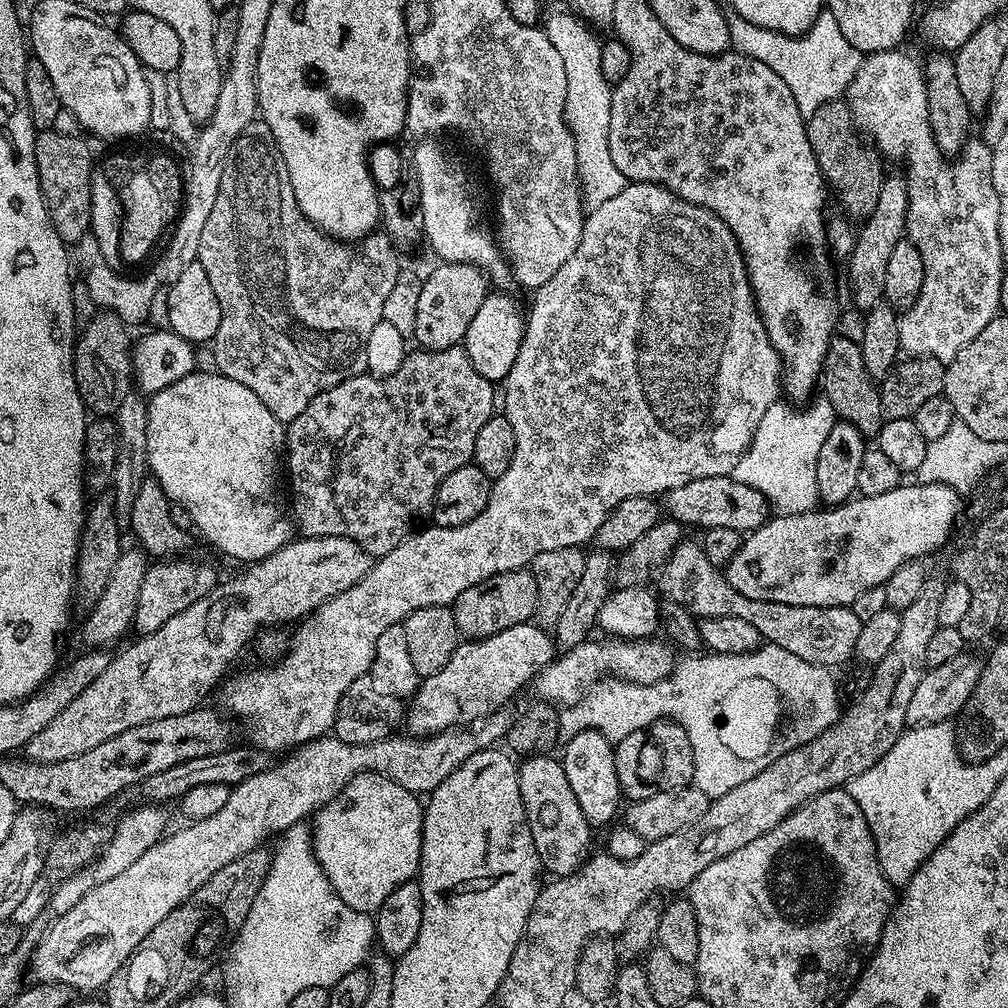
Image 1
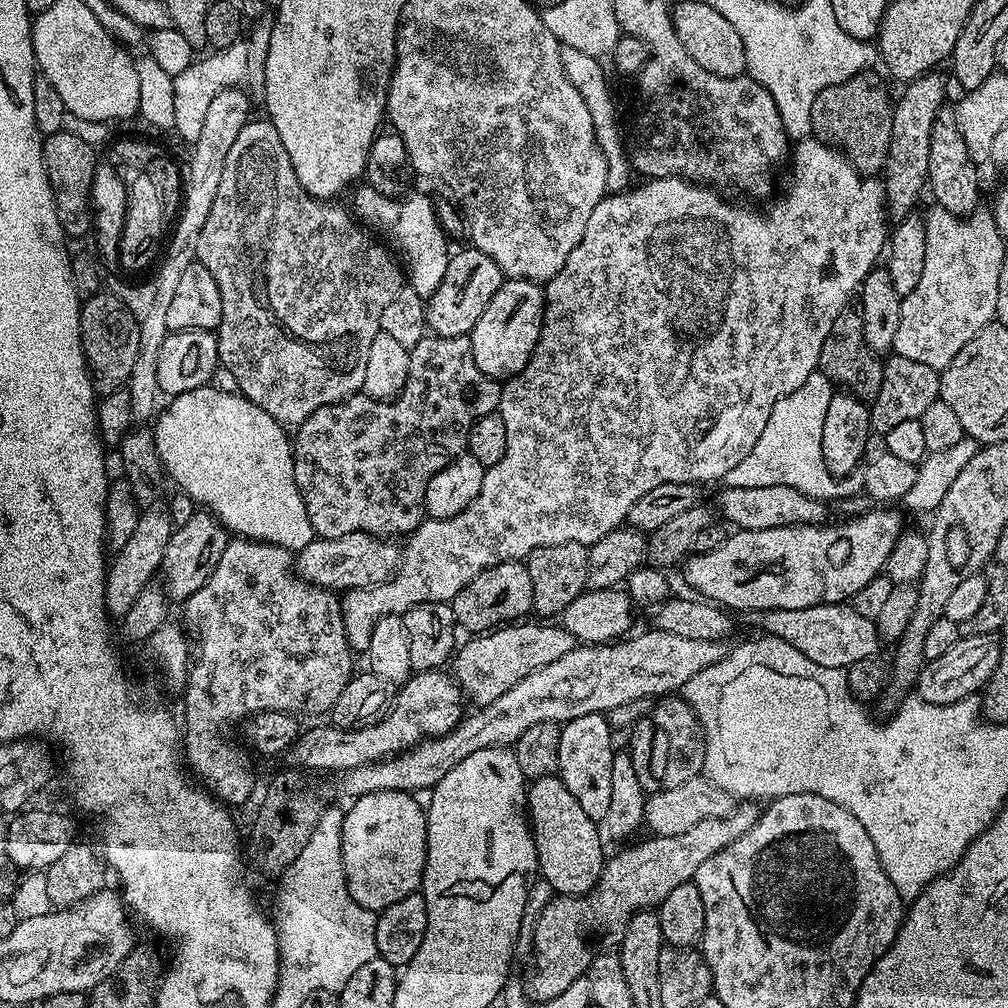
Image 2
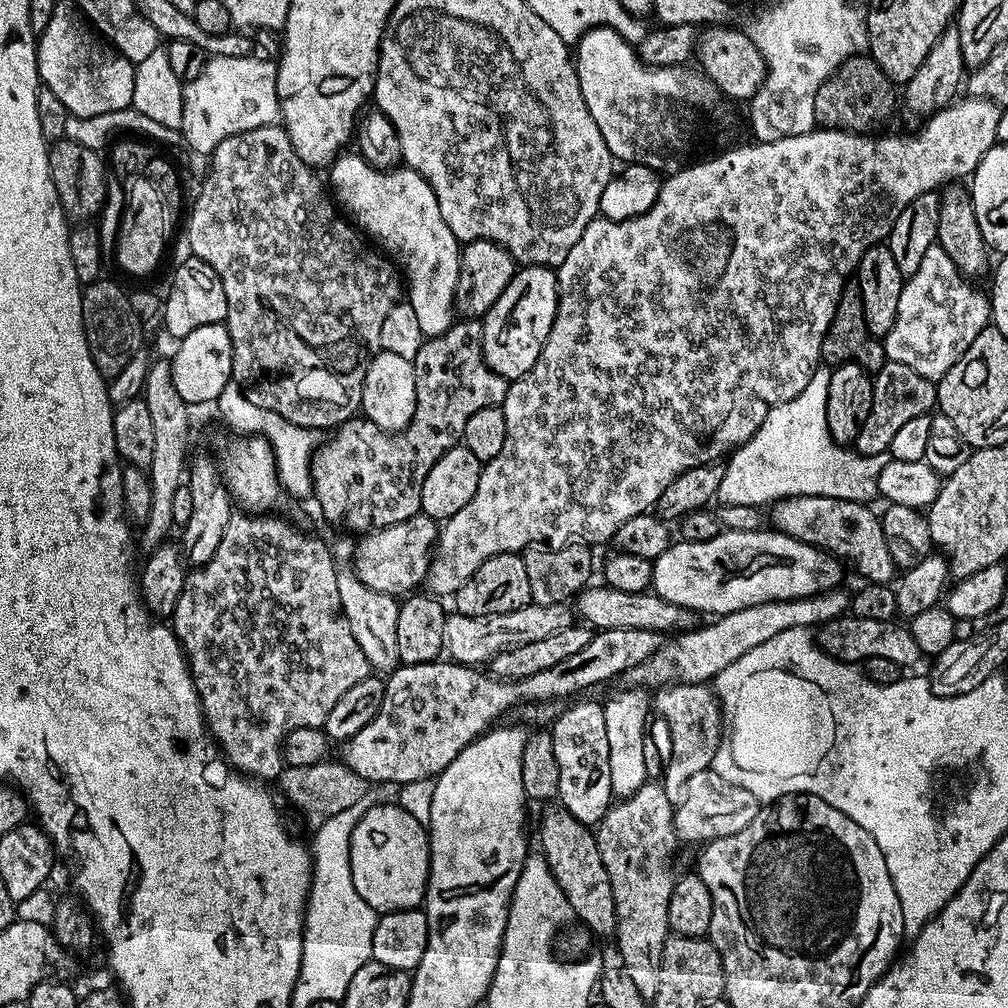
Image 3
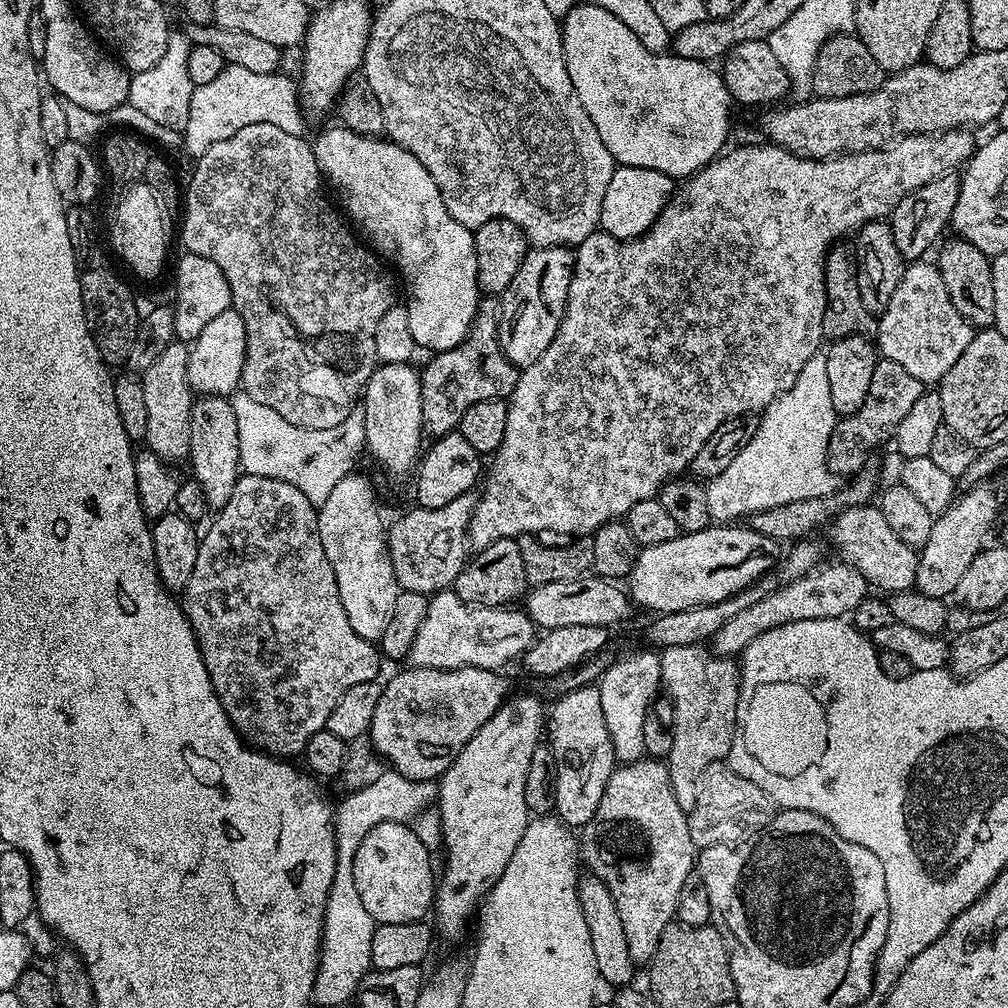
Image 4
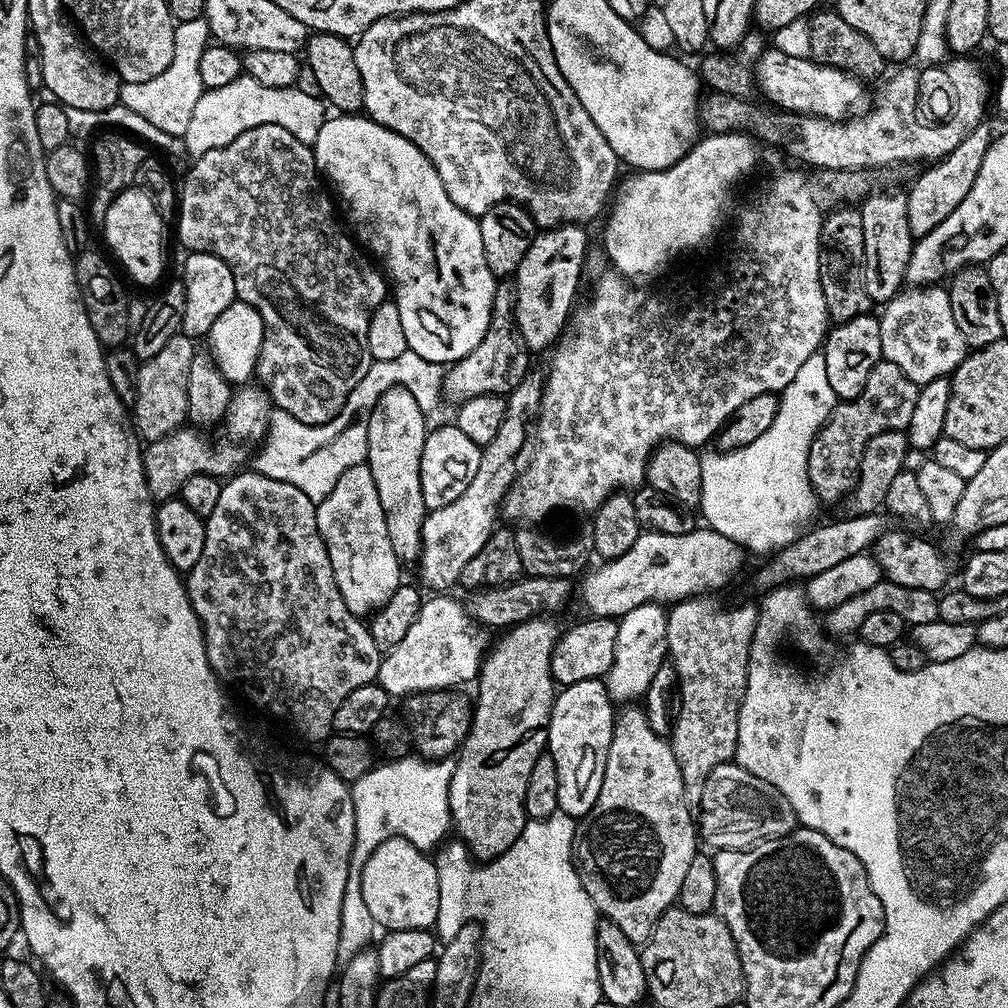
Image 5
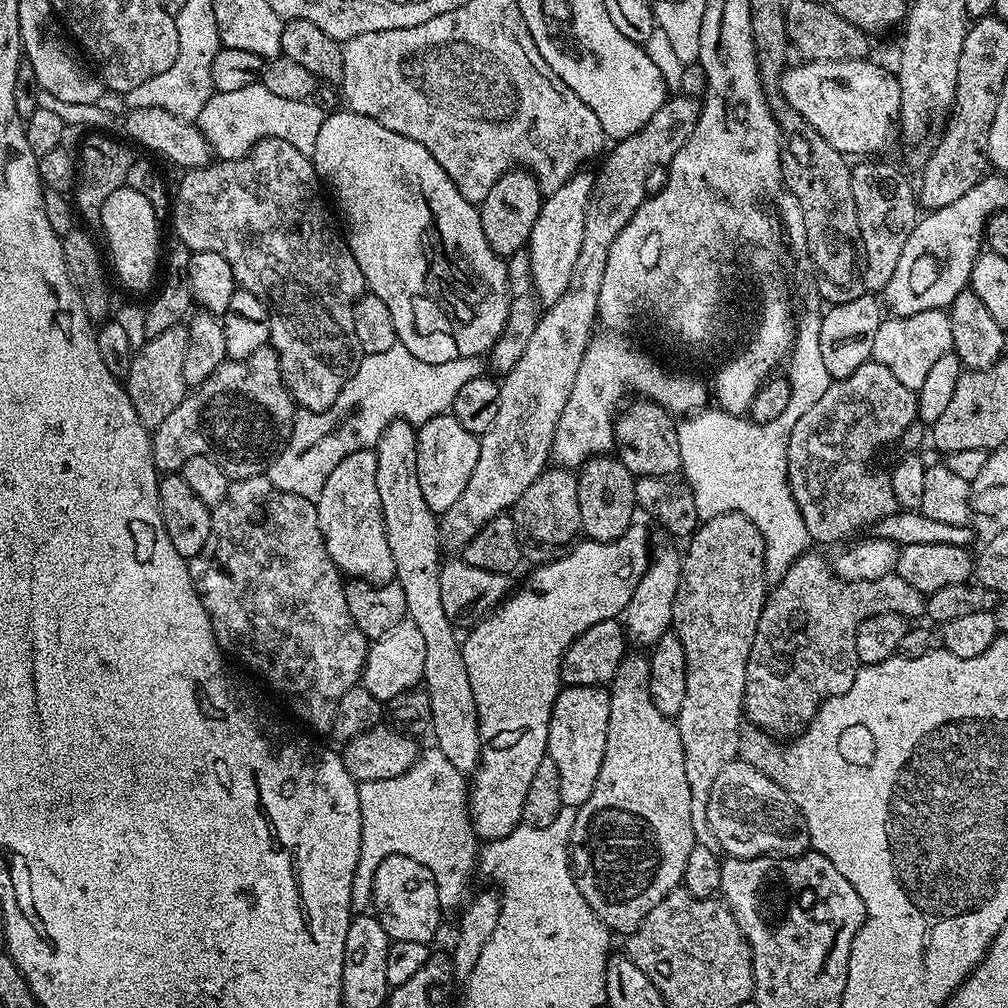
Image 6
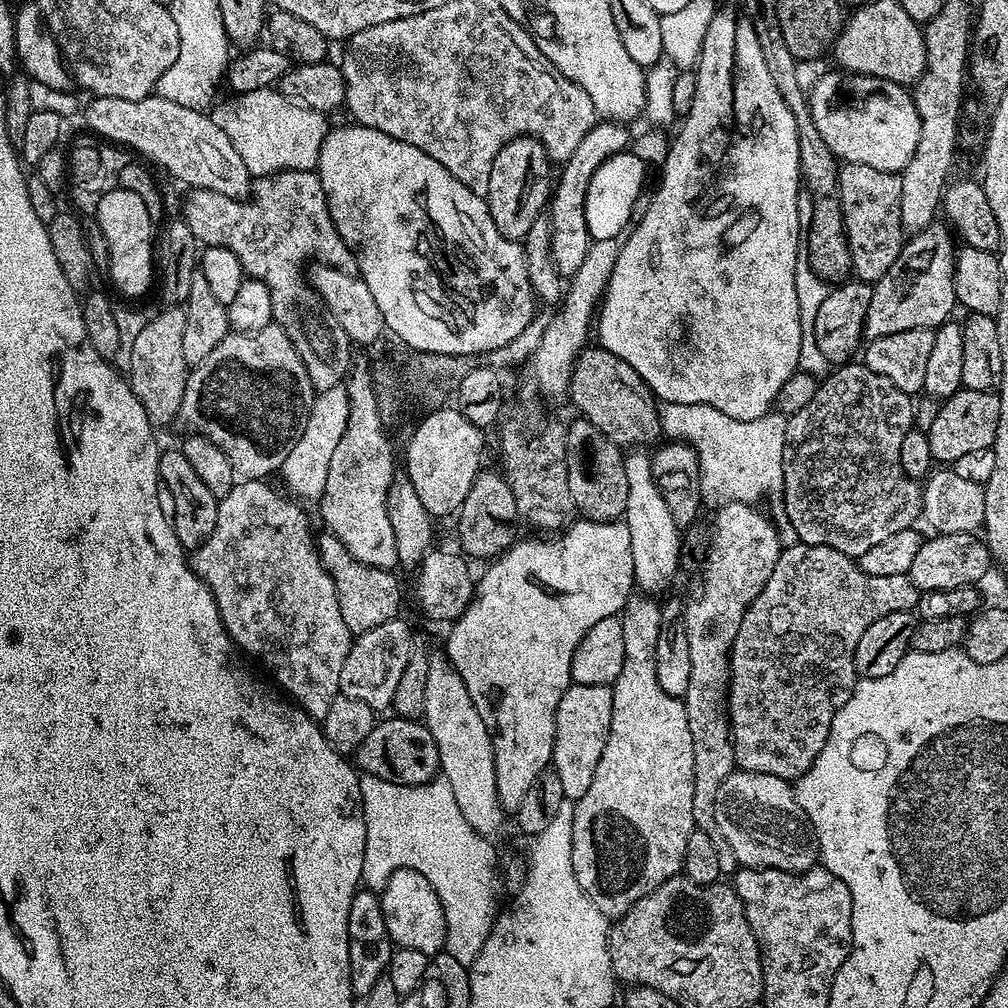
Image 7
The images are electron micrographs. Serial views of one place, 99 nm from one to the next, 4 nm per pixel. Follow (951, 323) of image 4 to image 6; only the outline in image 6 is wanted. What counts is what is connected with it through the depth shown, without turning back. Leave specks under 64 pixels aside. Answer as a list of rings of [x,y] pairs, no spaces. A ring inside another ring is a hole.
[[[935,308],[934,310],[922,310],[922,314],[892,316],[891,318],[881,319],[878,326],[878,335],[874,338],[872,359],[882,366],[886,366],[886,370],[893,372],[894,378],[898,378],[898,382],[902,382],[902,386],[918,390],[922,386],[927,372],[930,371],[930,366],[934,366],[934,362],[938,362],[938,358],[942,358],[942,354],[950,351],[952,351],[950,318],[945,309]]]

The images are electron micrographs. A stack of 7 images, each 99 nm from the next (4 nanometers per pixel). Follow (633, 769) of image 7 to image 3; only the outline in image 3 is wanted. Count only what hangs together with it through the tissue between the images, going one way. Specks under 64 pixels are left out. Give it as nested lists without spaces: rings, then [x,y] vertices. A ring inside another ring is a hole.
[[[649,782],[643,784],[630,798],[613,803],[608,812],[595,825],[598,854],[602,854],[602,866],[610,874],[610,890],[614,890],[616,907],[616,935],[614,943],[620,951],[619,967],[630,974],[638,994],[646,998],[655,997],[658,990],[658,970],[662,966],[662,946],[669,936],[668,915],[670,914],[670,890],[674,879],[672,872],[672,855],[676,852],[678,841],[674,830],[674,801],[666,798],[663,783]]]

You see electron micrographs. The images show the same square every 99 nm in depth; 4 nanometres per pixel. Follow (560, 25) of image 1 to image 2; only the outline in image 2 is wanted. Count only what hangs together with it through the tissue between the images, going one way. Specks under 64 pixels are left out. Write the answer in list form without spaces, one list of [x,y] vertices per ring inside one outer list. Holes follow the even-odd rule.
[[[564,48],[562,62],[566,70],[566,78],[574,82],[574,90],[582,94],[582,102],[586,102],[586,110],[590,110],[590,122],[594,122],[594,138],[602,150],[602,158],[606,158],[606,186],[608,192],[615,194],[629,187],[628,179],[634,176],[626,144],[620,141],[620,124],[616,121],[616,104],[612,101],[612,92],[608,89],[608,80],[604,77],[604,68],[597,57],[584,54],[582,50]]]

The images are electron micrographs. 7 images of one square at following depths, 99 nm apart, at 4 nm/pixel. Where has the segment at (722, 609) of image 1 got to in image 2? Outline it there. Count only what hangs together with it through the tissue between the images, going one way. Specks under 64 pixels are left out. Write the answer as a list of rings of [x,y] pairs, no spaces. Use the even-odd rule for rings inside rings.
[[[851,603],[819,604],[802,610],[766,610],[755,613],[754,620],[760,623],[761,633],[782,638],[794,646],[794,650],[802,650],[810,662],[818,662],[818,666],[847,669],[862,658],[870,658],[881,650],[882,641],[876,622],[870,618],[862,618]]]

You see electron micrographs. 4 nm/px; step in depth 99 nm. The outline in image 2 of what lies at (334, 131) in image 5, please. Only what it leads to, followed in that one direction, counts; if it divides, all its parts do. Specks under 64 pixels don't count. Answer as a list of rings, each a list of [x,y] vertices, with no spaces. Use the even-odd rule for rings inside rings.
[[[370,186],[363,187],[357,187],[351,193],[351,196],[353,195],[351,207],[354,212],[356,207],[355,215],[359,223],[367,226],[377,237],[383,238],[399,253],[402,257],[403,271],[406,273],[407,287],[418,290],[418,294],[425,298],[432,296],[438,290],[438,282],[442,282],[442,277],[446,274],[450,255],[449,237],[440,224],[437,205],[435,203],[432,205],[432,200],[428,196],[409,194],[393,198]]]

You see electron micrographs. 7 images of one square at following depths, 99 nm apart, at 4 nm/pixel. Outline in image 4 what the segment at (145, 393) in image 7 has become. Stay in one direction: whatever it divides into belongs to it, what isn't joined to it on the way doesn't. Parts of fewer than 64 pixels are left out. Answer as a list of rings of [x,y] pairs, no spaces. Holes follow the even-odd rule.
[[[173,342],[158,354],[158,359],[151,364],[142,374],[144,389],[146,390],[146,434],[143,443],[147,451],[154,453],[158,459],[167,462],[169,465],[176,466],[176,463],[187,461],[188,451],[190,450],[190,414],[194,403],[194,393],[188,384],[186,366],[188,365],[189,345],[184,342]]]

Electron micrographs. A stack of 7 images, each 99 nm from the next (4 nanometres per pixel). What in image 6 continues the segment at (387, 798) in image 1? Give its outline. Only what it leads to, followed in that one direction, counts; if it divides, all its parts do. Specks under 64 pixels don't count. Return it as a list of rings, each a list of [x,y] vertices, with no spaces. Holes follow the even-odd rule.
[[[387,856],[374,874],[372,903],[374,915],[382,922],[389,941],[422,942],[431,945],[440,928],[440,895],[434,874],[427,864],[414,862],[412,856]]]

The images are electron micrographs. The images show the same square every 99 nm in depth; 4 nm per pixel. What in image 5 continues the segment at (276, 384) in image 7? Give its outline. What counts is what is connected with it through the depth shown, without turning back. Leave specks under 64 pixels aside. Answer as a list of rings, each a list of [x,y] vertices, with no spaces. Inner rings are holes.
[[[249,382],[237,387],[228,400],[228,409],[223,418],[224,433],[216,440],[216,448],[208,444],[203,431],[192,426],[177,428],[166,438],[151,441],[143,449],[144,477],[153,501],[171,500],[179,497],[182,482],[193,474],[210,474],[217,478],[235,476],[253,459],[254,450],[265,443],[269,434],[274,405],[263,387]]]

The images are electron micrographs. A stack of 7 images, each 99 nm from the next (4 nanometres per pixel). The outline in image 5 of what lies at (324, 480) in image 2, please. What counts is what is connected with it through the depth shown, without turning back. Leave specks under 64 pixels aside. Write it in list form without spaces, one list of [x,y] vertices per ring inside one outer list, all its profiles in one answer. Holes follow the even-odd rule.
[[[511,279],[499,281],[494,290],[494,306],[490,314],[490,326],[482,342],[456,364],[447,365],[443,381],[443,399],[459,406],[478,394],[494,394],[507,397],[530,371],[530,349],[522,342],[522,334],[516,325],[516,285]]]

